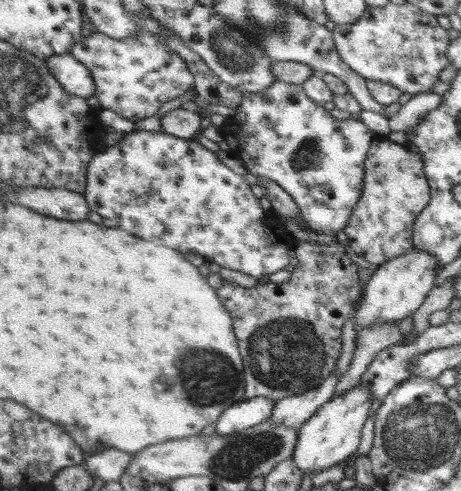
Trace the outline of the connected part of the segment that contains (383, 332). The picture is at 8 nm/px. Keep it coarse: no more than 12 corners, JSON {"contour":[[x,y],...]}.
{"contour":[[374,323],[356,333],[348,369],[332,397],[357,385],[374,354],[403,343],[396,323]]}

